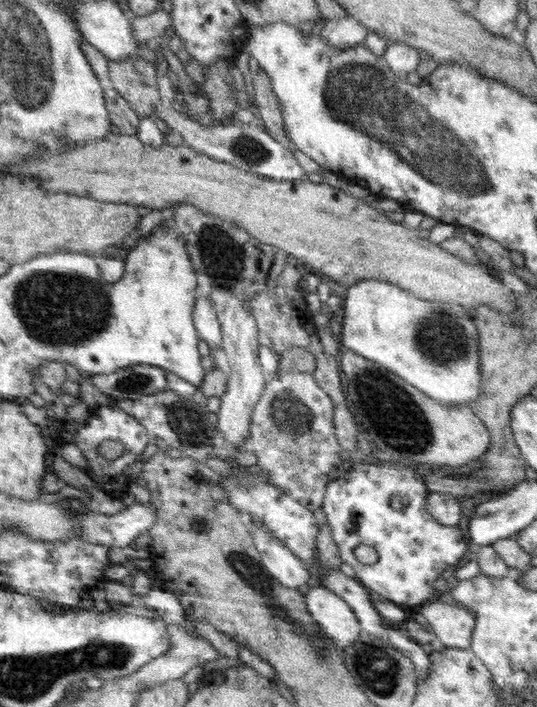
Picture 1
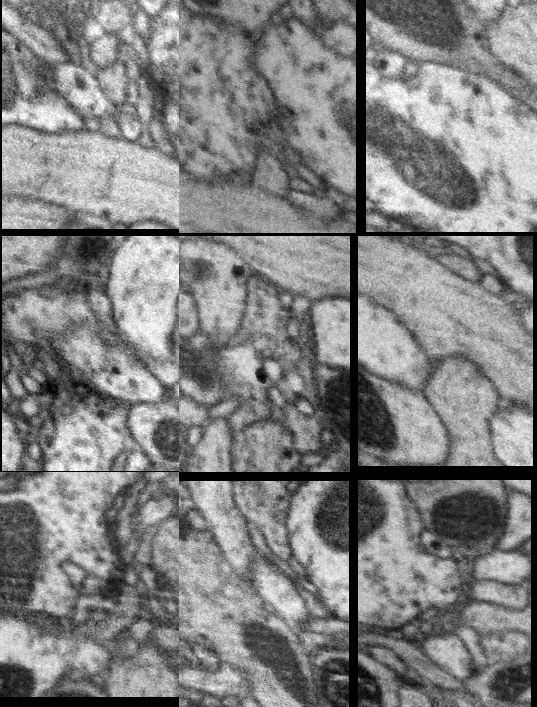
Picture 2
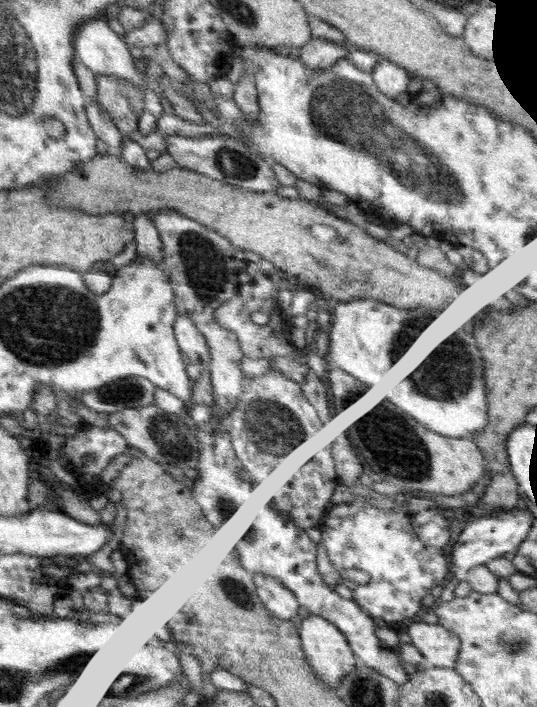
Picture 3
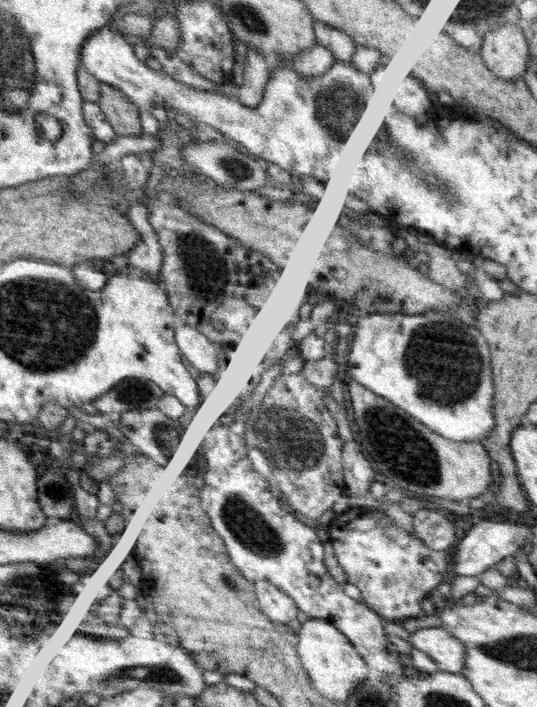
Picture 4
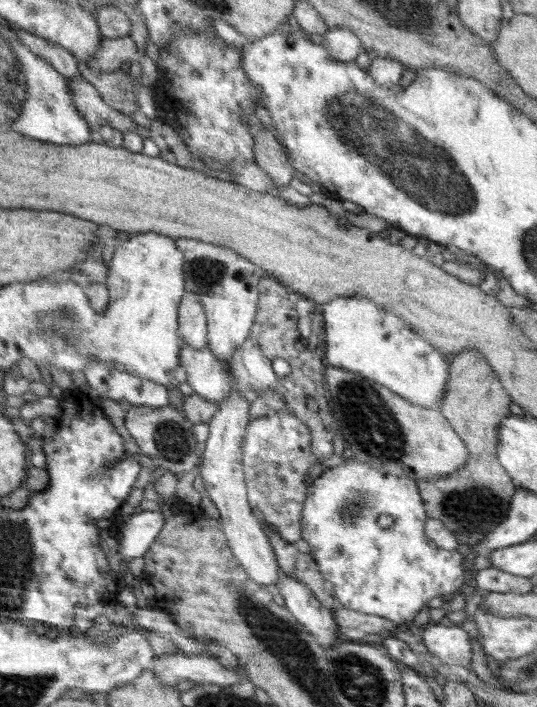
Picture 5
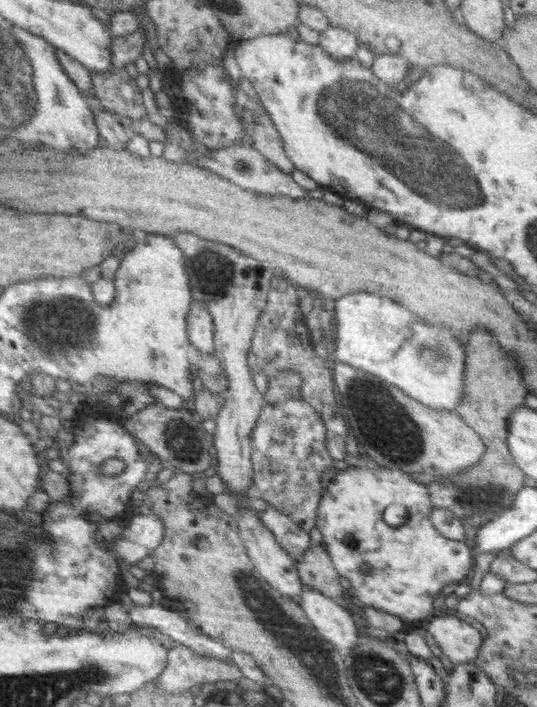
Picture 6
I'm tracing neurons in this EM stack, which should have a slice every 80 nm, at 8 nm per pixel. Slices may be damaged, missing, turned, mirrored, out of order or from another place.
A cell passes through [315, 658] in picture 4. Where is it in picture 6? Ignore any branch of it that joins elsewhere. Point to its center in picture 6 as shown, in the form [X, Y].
[331, 618]

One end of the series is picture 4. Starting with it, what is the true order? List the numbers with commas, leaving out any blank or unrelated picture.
4, 3, 1, 6, 5, 2

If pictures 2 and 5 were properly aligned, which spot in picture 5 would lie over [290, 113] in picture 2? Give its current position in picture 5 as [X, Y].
[292, 116]

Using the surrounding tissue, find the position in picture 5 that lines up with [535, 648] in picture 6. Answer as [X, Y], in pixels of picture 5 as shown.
[521, 657]

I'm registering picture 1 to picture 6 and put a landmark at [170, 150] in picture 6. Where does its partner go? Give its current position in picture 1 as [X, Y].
[178, 132]

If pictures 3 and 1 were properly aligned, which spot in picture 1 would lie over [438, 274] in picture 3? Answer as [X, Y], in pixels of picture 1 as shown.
[456, 261]

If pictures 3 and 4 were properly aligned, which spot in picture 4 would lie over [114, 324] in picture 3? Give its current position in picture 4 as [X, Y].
[109, 324]

